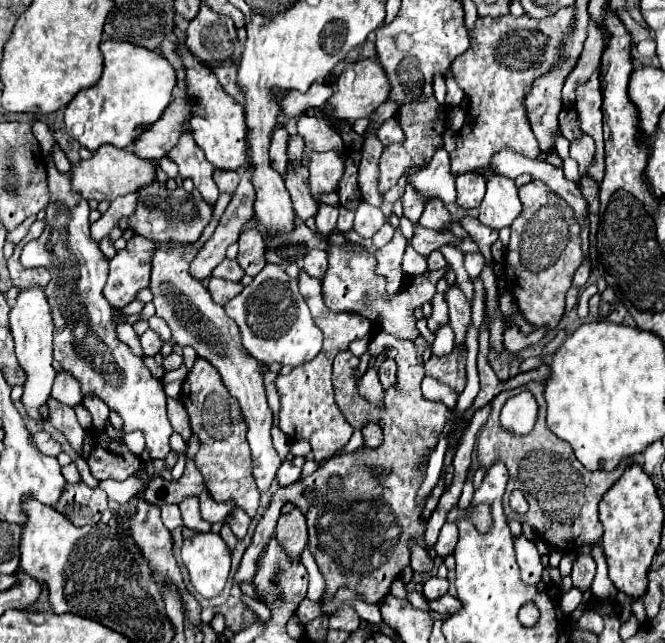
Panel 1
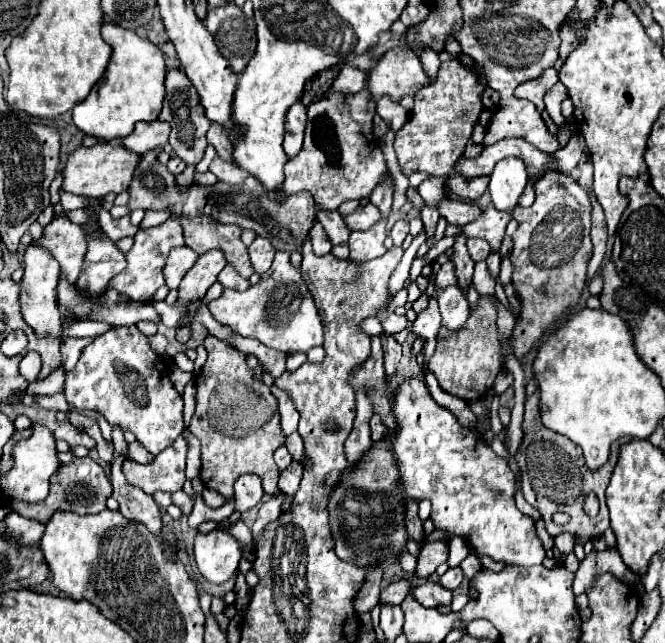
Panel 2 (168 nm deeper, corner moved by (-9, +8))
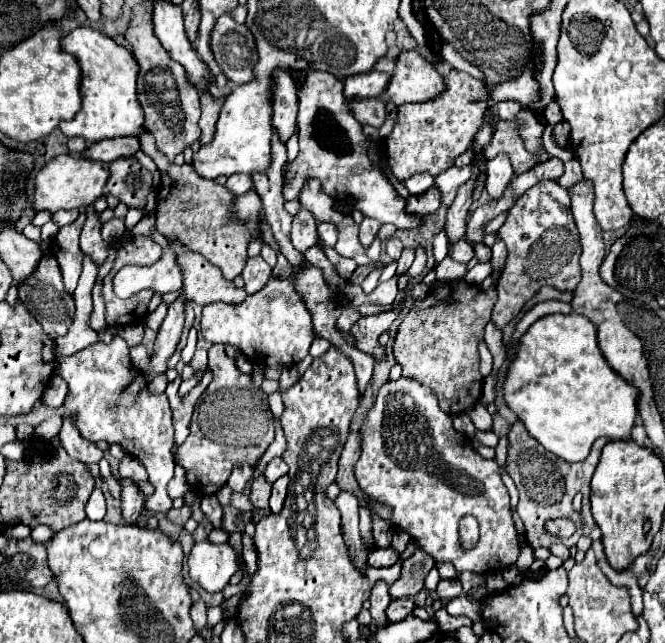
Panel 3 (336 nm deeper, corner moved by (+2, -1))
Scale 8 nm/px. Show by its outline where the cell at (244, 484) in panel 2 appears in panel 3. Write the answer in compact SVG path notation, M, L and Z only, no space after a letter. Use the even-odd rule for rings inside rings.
M243 462L243 464L235 466L233 472L231 472L231 476L229 476L229 480L227 480L229 488L235 490L235 492L241 492L241 490L245 488L247 480L251 478L251 474L253 474L253 466L251 466L251 464L245 464L245 462Z

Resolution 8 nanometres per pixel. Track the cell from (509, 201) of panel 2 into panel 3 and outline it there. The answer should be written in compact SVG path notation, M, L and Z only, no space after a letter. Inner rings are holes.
M497 154L493 160L487 162L485 188L489 190L489 196L501 198L503 190L511 182L511 178L513 178L513 168L511 168L511 160L507 154Z

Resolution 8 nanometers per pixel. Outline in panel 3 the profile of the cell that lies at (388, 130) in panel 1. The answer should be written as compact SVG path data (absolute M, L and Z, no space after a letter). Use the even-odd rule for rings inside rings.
M363 98L349 100L349 110L361 124L379 128L385 122L385 102L381 98Z

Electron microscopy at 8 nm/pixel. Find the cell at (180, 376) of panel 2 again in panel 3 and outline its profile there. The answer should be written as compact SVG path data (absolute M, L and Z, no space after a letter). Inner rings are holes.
M207 372L207 374L203 376L203 380L201 380L187 396L179 396L181 378L169 382L165 394L167 394L167 398L169 398L171 412L173 412L173 426L175 426L175 442L177 442L177 446L181 446L183 440L189 436L189 422L191 422L193 406L195 406L197 398L205 392L205 388L211 384L211 380L213 380L213 374Z

